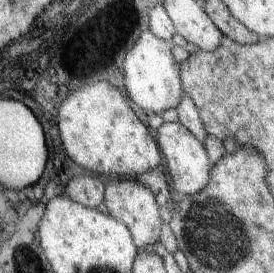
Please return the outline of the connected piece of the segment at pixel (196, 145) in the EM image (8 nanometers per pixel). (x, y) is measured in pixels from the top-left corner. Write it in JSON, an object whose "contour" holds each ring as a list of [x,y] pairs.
{"contour":[[[162,123],[156,130],[156,144],[164,160],[167,184],[178,194],[189,196],[198,192],[208,182],[211,166],[207,161],[205,148],[180,123]]]}

